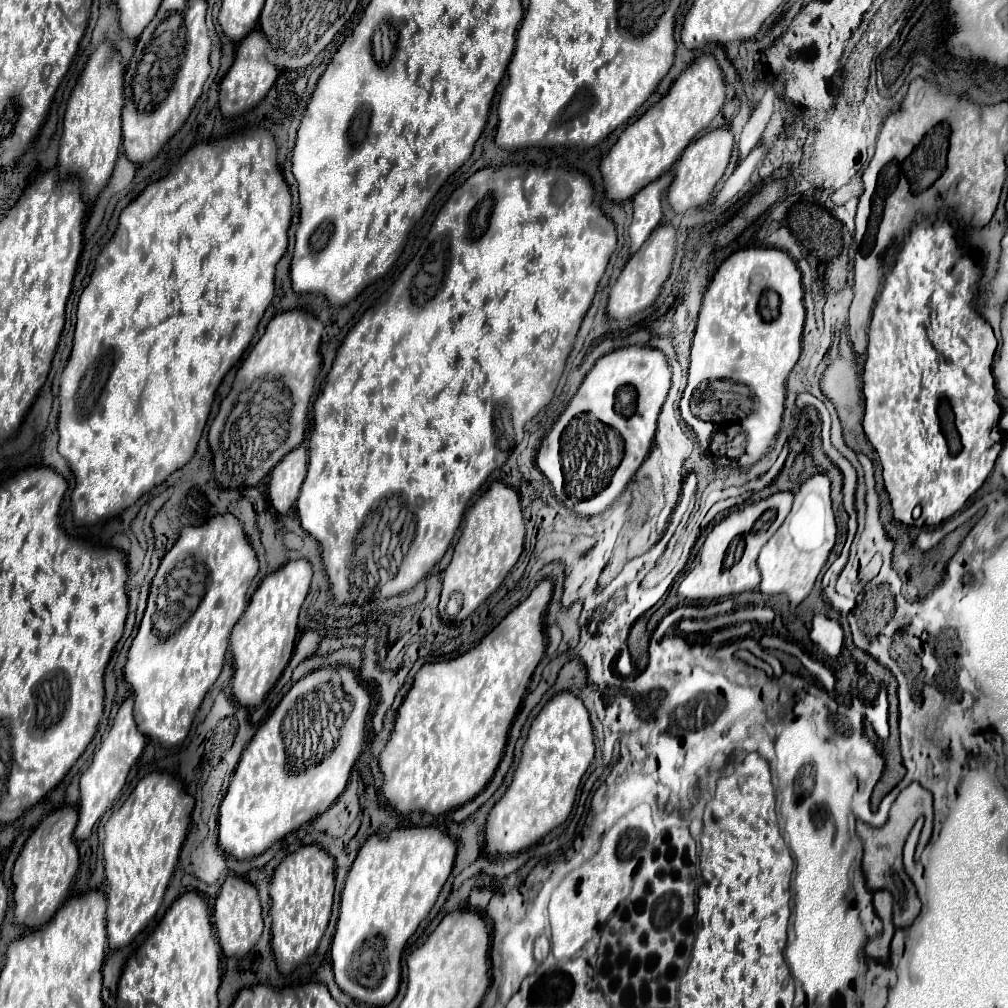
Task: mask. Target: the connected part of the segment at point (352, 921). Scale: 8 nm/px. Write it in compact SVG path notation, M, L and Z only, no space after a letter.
M437 827L395 829L387 839L371 835L357 853L341 895L337 931L331 943L335 981L365 1005L385 1007L401 981L401 953L407 939L435 905L455 863L455 841Z

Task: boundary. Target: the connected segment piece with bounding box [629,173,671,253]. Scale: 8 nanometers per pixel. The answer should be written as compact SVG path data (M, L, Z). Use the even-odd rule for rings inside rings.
M663 175L661 179L649 183L633 197L633 219L629 227L631 247L629 251L635 253L645 239L651 235L651 231L661 223L661 195L669 187L671 175Z

